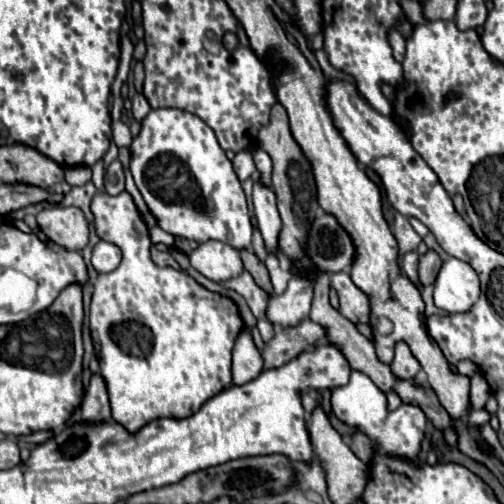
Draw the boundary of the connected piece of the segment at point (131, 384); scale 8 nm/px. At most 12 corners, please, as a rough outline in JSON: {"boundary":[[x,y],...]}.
{"boundary":[[128,192],[96,194],[90,332],[112,420],[232,386],[232,298],[160,268]]}

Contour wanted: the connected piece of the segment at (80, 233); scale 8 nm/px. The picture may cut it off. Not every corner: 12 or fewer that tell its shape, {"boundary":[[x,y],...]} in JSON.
{"boundary":[[76,206],[44,208],[38,228],[68,250],[90,240],[84,212]]}

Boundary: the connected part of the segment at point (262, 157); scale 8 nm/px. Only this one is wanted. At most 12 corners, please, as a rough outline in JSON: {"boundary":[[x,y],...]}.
{"boundary":[[260,148],[252,152],[258,176],[270,184],[270,156]]}

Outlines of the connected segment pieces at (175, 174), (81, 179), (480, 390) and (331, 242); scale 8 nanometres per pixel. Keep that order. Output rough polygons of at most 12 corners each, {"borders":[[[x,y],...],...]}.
{"borders":[[[150,110],[130,172],[164,232],[250,248],[242,184],[196,114]],[[88,166],[66,168],[70,186],[84,186],[92,178]],[[482,374],[472,376],[470,410],[484,408],[490,386]],[[334,216],[314,220],[308,252],[318,272],[350,268],[354,246]]]}

